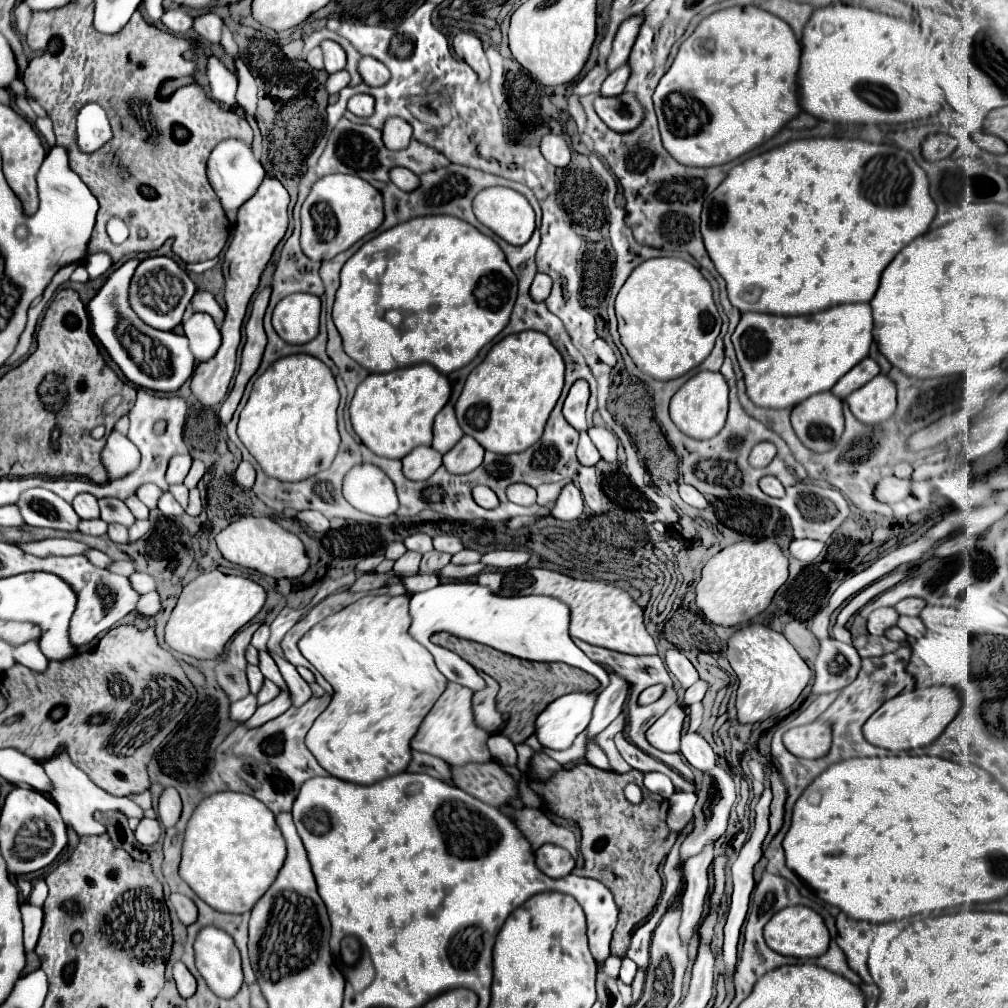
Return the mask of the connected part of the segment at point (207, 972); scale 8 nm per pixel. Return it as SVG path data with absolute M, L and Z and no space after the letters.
M206 926L194 942L196 968L208 988L220 998L232 998L242 986L240 952L230 934L216 926Z

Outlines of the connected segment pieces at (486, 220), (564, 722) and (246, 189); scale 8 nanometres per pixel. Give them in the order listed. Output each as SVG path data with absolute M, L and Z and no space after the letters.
M484 188L474 198L476 218L508 244L526 244L536 228L530 202L512 188Z
M598 692L566 694L554 700L536 720L536 736L544 748L568 748L588 726Z
M224 140L210 154L208 180L210 180L212 188L216 190L218 198L222 200L222 206L224 206L226 214L230 214L230 222L236 220L236 210L258 190L264 176L266 174L264 174L262 164L254 158L252 148L248 144L244 144L242 140Z

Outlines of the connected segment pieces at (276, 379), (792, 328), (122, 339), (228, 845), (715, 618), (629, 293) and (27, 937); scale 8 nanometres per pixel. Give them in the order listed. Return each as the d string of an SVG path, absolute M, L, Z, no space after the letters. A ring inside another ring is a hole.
M292 354L278 358L256 378L250 398L240 412L238 438L258 460L262 470L282 482L314 476L326 470L340 444L336 428L336 410L340 394L330 368L310 354Z
M846 304L818 314L790 318L772 314L742 314L742 320L732 334L732 344L744 374L748 398L760 408L794 408L818 392L828 392L848 370L868 358L872 346L872 310L870 304Z
M128 260L116 272L110 274L100 292L90 300L87 312L92 318L92 332L108 350L112 360L120 366L124 376L136 386L158 390L158 392L176 392L194 370L194 356L188 348L188 338L174 332L162 332L146 326L128 304L128 284L138 266L138 260Z
M216 792L198 804L186 824L178 874L194 890L194 894L214 910L242 914L252 910L254 902L270 888L284 858L286 844L274 822L274 814L258 798L240 792Z
M740 540L716 556L712 556L696 586L696 604L706 620L722 626L748 624L756 614L768 608L776 590L788 580L788 558L776 542L750 542Z
M650 258L640 264L618 292L616 318L630 358L656 380L672 380L700 366L712 352L722 326L708 280L680 258Z
M22 904L22 920L24 920L24 950L30 952L34 950L38 936L40 936L40 928L42 928L42 908L30 906L30 904Z

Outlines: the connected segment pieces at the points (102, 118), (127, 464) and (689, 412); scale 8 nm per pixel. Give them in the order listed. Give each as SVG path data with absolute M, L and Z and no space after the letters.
M86 104L80 110L76 128L76 144L85 153L98 150L112 138L106 112L98 104Z
M123 416L115 426L115 430L108 436L104 450L100 452L102 466L108 474L108 480L118 480L136 470L140 464L138 448L127 438L129 428L128 416Z
M702 370L696 376L692 376L672 396L672 402L670 402L672 422L678 426L680 432L696 440L714 438L726 422L726 412L728 412L728 384L720 372L710 372L710 370Z

